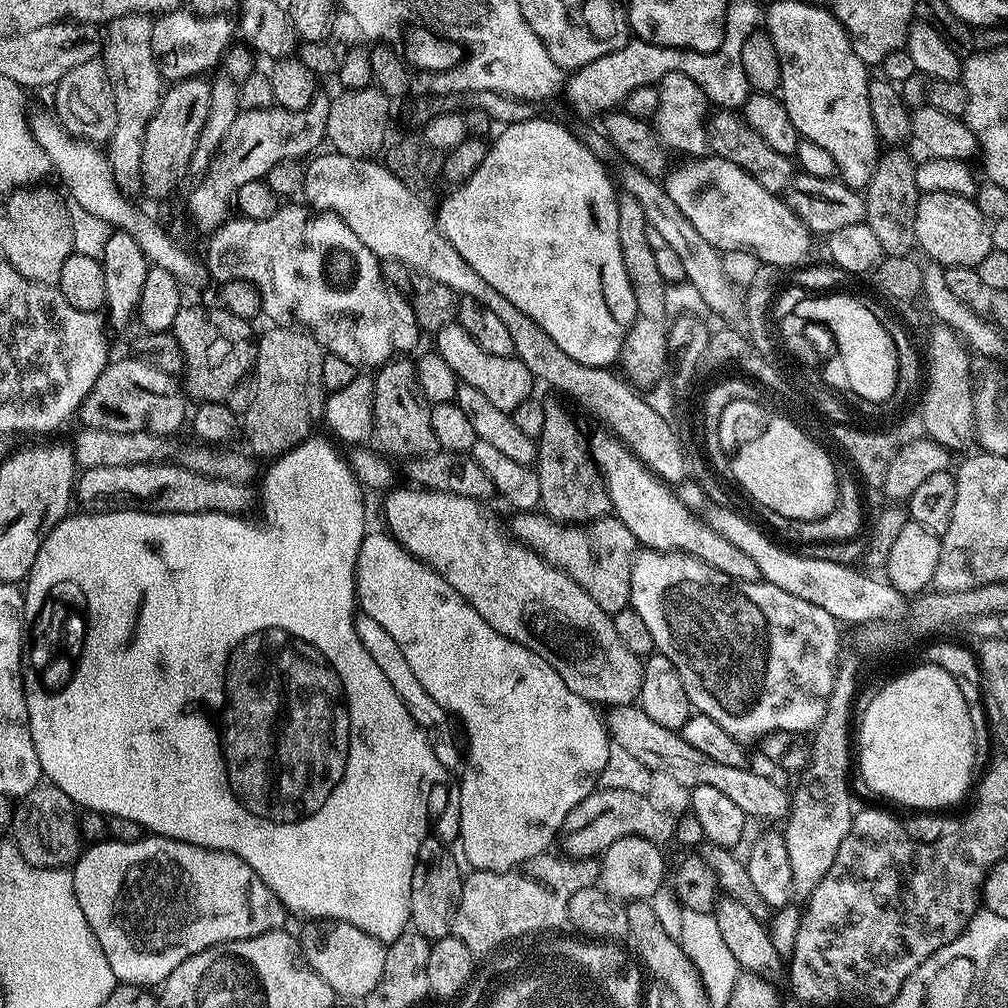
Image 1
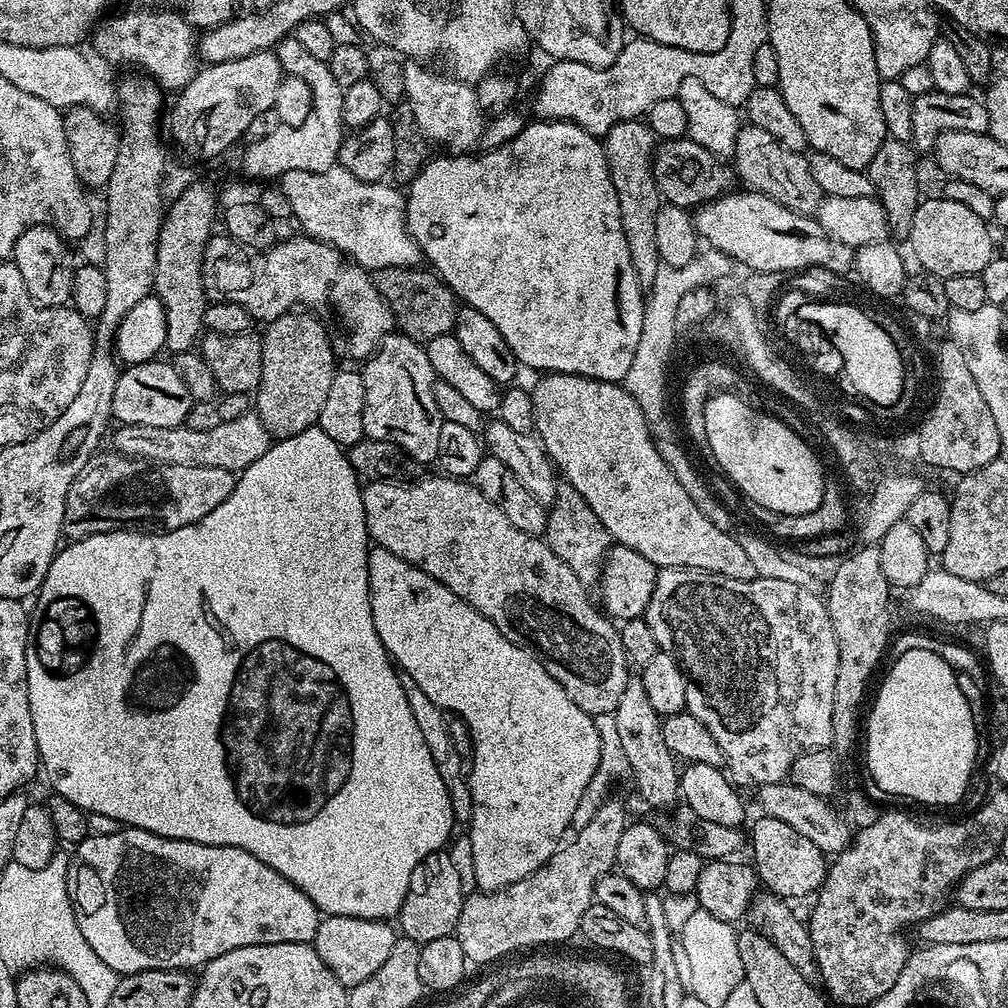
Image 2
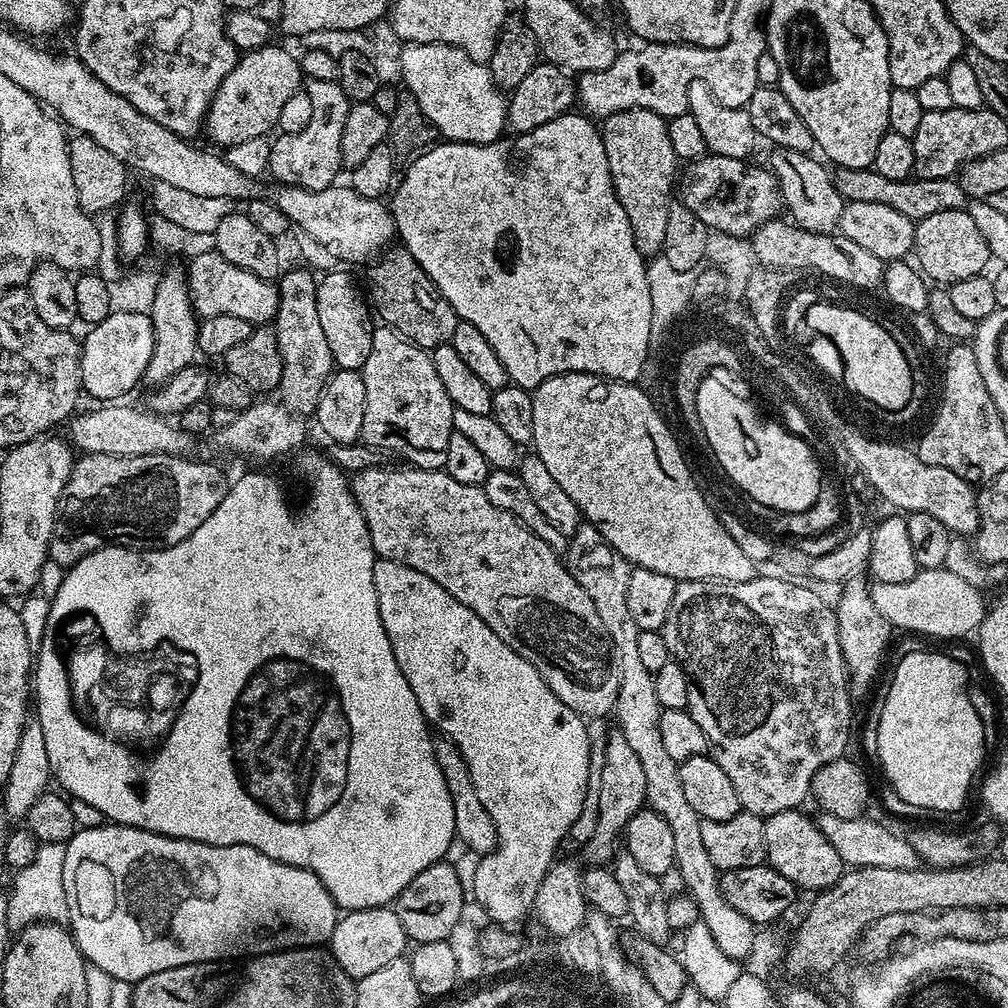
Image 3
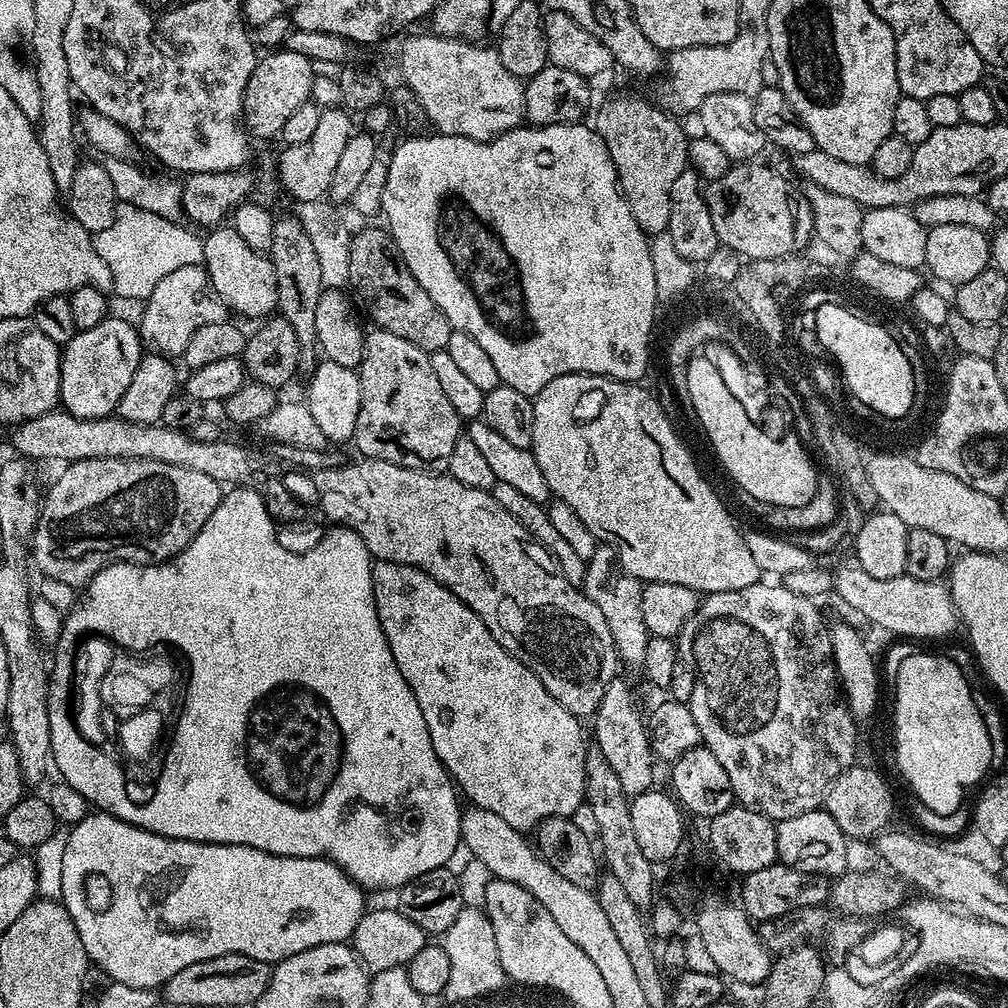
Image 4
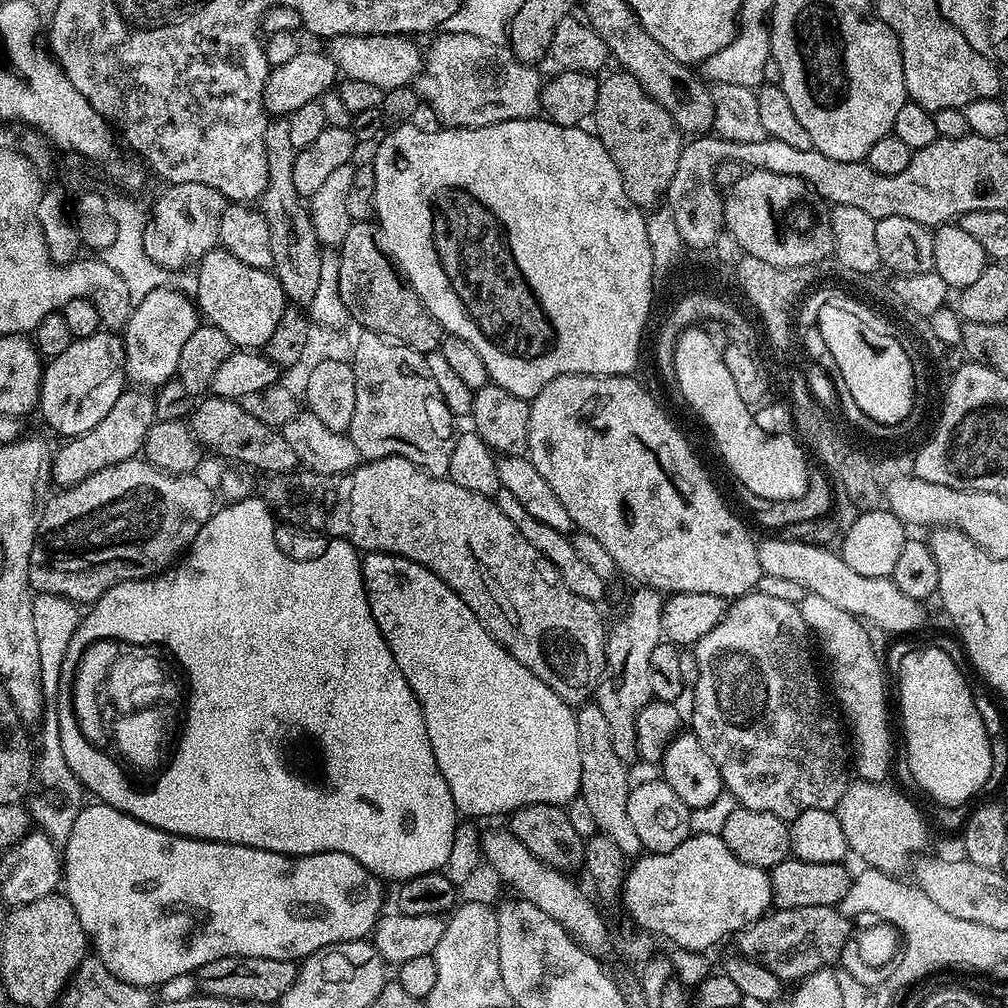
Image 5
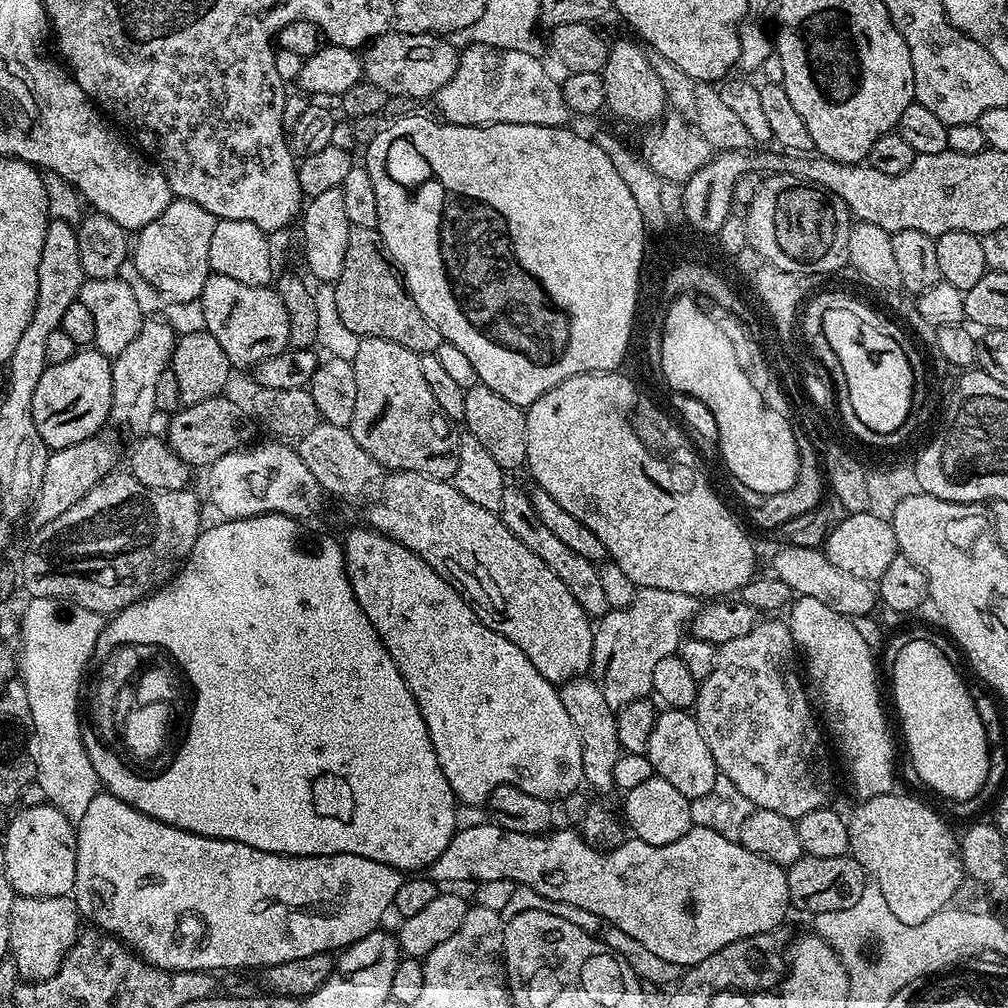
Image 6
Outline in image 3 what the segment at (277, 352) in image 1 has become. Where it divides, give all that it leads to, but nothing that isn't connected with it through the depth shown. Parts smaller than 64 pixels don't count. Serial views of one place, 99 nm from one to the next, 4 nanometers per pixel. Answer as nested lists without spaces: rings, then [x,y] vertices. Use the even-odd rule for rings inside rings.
[[[307,267],[292,268],[279,277],[280,301],[274,321],[278,350],[282,354],[282,378],[278,389],[279,403],[286,405],[297,414],[315,413],[318,398],[328,377],[334,371],[330,345],[326,342],[321,323],[318,322],[318,309],[315,302],[317,277]]]

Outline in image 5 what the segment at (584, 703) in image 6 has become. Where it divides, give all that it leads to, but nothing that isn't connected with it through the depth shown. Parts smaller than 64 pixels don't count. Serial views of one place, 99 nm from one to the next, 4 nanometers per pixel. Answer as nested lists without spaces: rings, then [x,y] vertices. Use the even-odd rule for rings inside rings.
[[[595,702],[581,704],[575,709],[578,722],[578,750],[582,754],[582,778],[579,797],[586,800],[590,815],[594,818],[599,835],[612,836],[618,850],[626,858],[641,855],[638,834],[626,815],[626,802],[630,791],[626,761],[614,751],[610,742],[610,725]]]

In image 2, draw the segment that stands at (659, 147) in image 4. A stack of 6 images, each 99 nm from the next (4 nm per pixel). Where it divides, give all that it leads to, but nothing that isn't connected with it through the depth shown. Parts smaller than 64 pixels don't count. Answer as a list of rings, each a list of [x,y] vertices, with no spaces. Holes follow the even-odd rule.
[[[637,118],[618,122],[602,137],[602,143],[608,173],[614,182],[614,194],[618,194],[618,210],[634,274],[638,274],[641,285],[651,286],[662,266],[654,231],[654,218],[658,218],[662,197],[656,179],[652,176],[652,153],[658,143],[658,137],[649,130],[643,119]]]

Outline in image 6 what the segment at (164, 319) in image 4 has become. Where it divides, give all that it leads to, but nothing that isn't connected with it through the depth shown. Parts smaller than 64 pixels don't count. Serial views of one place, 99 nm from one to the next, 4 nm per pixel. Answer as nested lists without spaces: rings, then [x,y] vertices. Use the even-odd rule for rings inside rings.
[[[148,318],[143,321],[130,346],[122,350],[112,360],[112,415],[124,428],[132,432],[143,433],[152,416],[157,415],[154,406],[154,390],[158,387],[158,378],[169,371],[172,351],[176,348],[176,331],[161,318]]]

